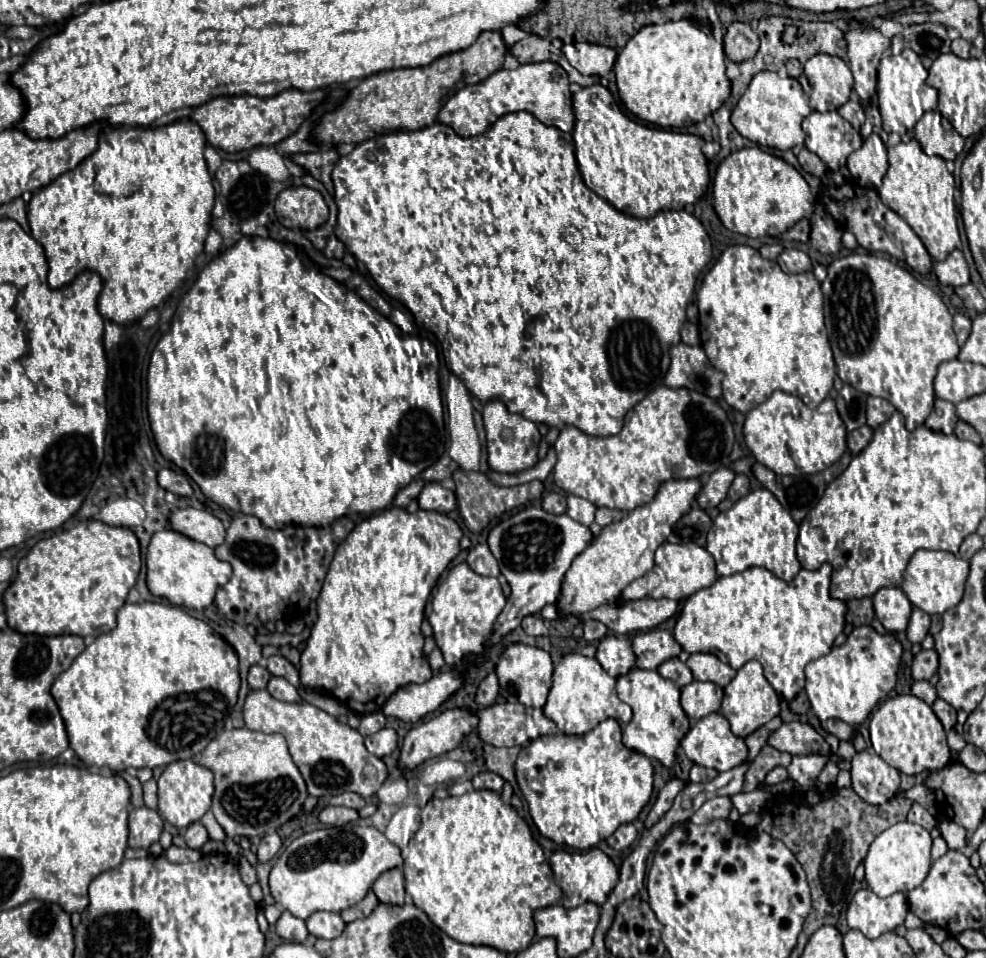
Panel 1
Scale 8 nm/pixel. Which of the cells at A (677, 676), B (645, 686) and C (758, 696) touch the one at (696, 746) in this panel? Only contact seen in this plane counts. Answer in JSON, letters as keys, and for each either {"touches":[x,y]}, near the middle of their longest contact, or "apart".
{"A":"apart","B":{"touches":[685,736]},"C":{"touches":[730,726]}}

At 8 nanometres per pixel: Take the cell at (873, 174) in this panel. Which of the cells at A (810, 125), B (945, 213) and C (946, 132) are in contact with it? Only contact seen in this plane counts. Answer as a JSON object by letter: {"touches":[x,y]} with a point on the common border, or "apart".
{"A":{"touches":[853,152]},"B":{"touches":[887,169]},"C":"apart"}

